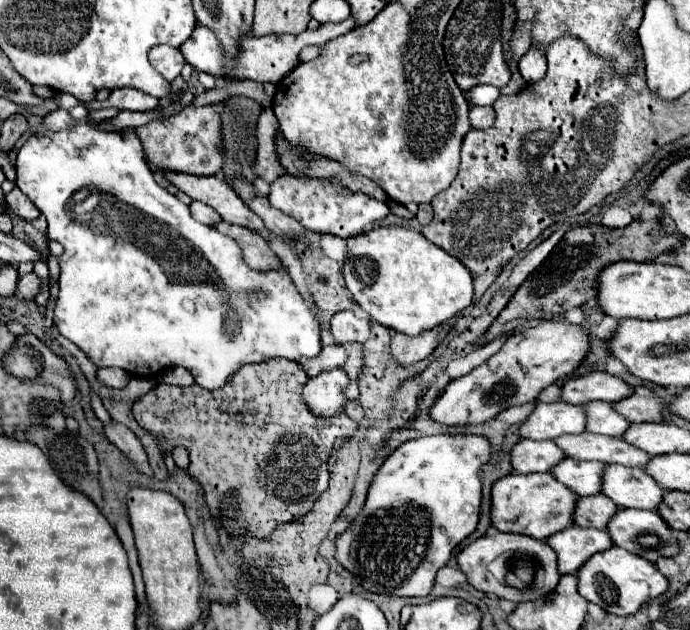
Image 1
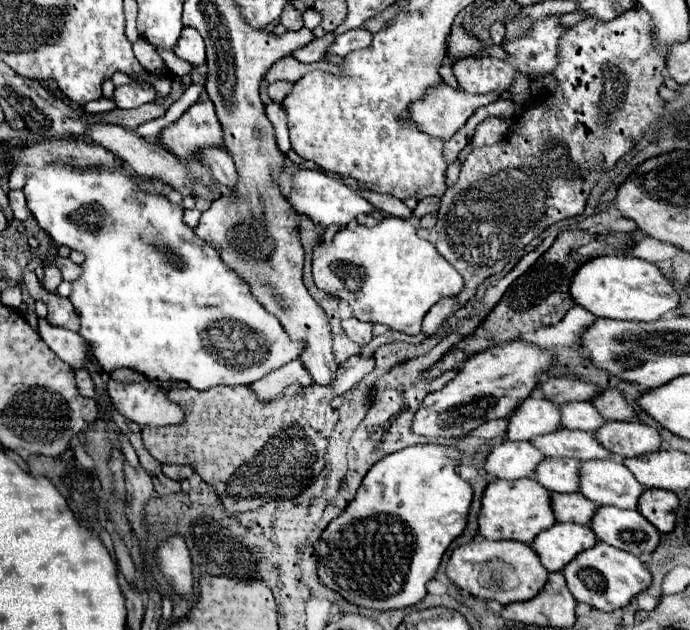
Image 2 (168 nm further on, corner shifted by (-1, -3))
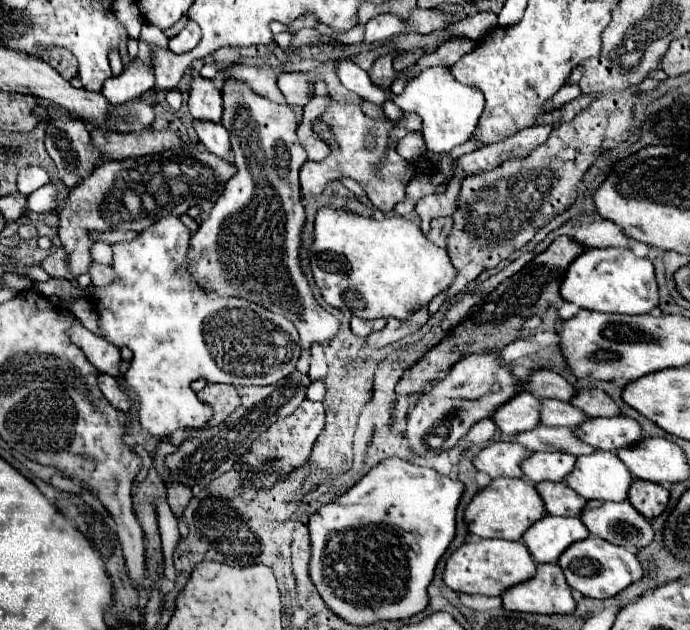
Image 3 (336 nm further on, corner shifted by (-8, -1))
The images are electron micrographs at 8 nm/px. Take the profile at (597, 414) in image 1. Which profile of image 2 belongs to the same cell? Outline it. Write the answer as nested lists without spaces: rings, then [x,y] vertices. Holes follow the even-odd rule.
[[[569,402],[557,408],[561,412],[561,428],[595,432],[599,424],[605,424],[605,420],[599,416],[599,412],[595,412],[595,406],[591,406],[591,402]]]

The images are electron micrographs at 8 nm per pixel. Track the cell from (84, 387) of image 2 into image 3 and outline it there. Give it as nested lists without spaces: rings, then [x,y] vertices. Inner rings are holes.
[[[100,374],[100,376],[98,376],[98,386],[100,386],[102,394],[106,396],[106,400],[108,400],[112,406],[116,406],[116,408],[120,408],[120,410],[124,410],[124,412],[130,408],[130,398],[122,392],[122,388],[120,388],[118,382],[116,382],[116,378],[112,378],[112,376],[108,376],[108,374]]]

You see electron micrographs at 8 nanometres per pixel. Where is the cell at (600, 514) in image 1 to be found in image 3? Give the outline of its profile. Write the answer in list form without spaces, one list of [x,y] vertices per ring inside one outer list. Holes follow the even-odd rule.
[[[540,482],[536,484],[536,490],[544,500],[546,512],[554,516],[580,516],[586,506],[586,500],[564,482]]]

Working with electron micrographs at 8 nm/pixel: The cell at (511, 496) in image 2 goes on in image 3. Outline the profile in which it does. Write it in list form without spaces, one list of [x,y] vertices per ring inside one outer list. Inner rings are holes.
[[[498,478],[492,480],[490,486],[480,490],[472,502],[468,504],[464,518],[468,530],[480,538],[506,538],[506,540],[520,540],[524,532],[546,516],[544,502],[540,494],[536,494],[536,486],[522,478]]]

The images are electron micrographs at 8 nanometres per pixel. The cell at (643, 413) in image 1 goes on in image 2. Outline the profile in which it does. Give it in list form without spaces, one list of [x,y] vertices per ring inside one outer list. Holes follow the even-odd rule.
[[[607,388],[591,398],[591,404],[599,410],[605,420],[631,420],[635,416],[631,404],[623,398],[623,394],[615,388]]]

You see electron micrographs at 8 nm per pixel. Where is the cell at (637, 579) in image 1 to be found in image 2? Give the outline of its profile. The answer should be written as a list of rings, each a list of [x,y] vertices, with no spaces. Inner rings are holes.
[[[597,542],[593,548],[579,552],[579,556],[575,556],[563,568],[563,576],[575,600],[585,602],[603,612],[627,606],[633,596],[637,596],[641,590],[645,590],[651,584],[651,574],[637,556],[611,548],[609,544],[603,542]]]

